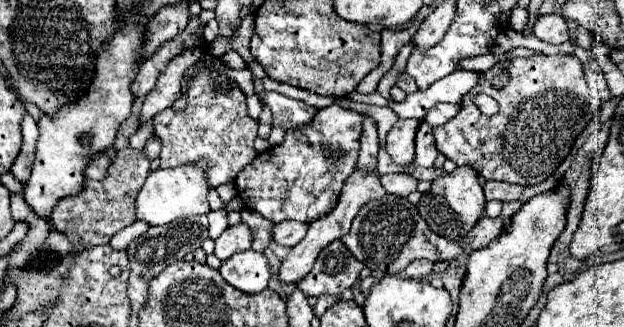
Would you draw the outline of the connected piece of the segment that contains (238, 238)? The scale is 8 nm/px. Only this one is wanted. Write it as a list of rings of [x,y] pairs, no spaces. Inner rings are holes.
[[[238,223],[238,225],[228,227],[228,229],[216,239],[214,255],[216,255],[220,261],[226,261],[226,259],[230,259],[234,253],[240,253],[240,251],[250,249],[250,243],[252,243],[252,233],[250,233],[248,225],[246,225],[246,223]]]

